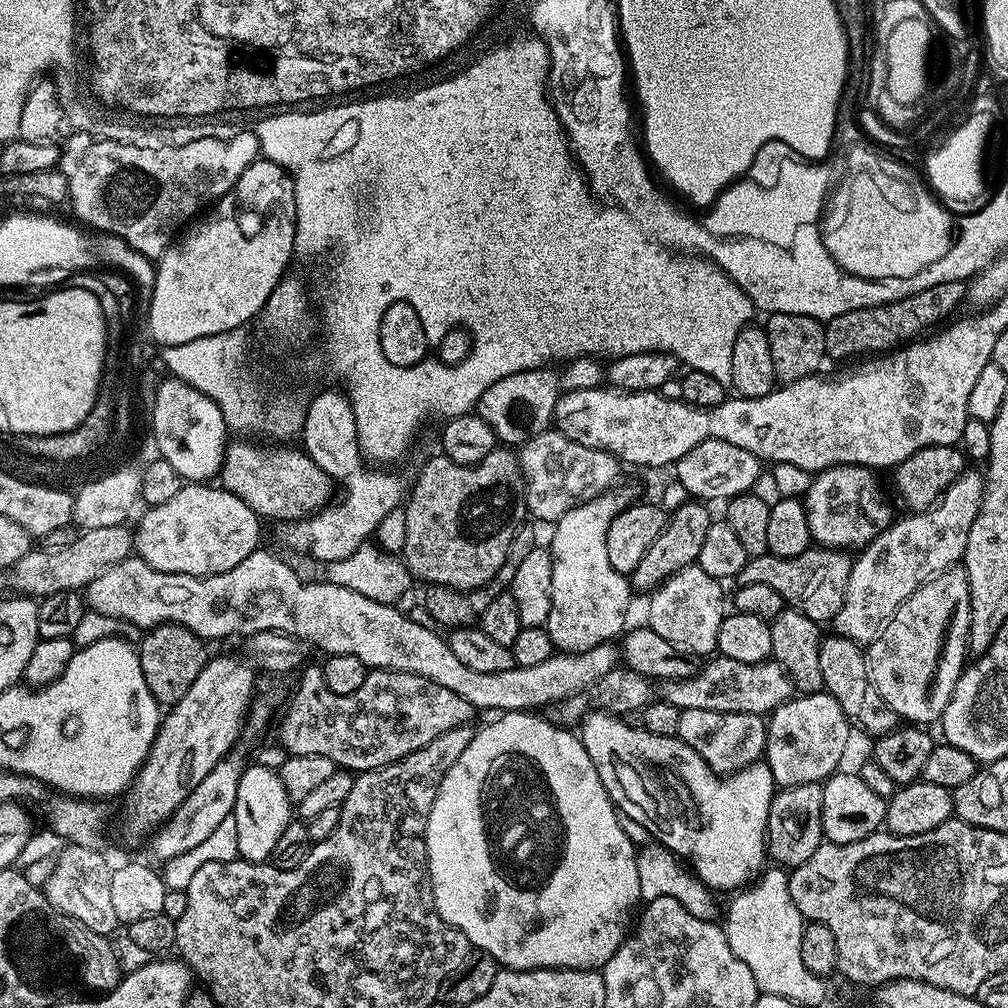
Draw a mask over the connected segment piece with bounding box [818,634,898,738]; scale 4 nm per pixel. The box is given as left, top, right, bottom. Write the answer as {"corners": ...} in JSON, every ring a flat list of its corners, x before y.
{"corners":[[835,634,825,635,820,641,820,649,818,650,818,663,822,669,822,682,824,683,823,691,828,692,838,702,838,706,842,706,842,710,846,714,849,725,853,729,856,728,860,732,865,732,871,738,879,738,887,732,893,732,898,727,898,717,894,710,890,710,890,706,884,704,884,700,878,694,878,690,872,685,872,679,868,676,868,661,866,652,859,644,855,644,850,638,845,636,837,636]]}

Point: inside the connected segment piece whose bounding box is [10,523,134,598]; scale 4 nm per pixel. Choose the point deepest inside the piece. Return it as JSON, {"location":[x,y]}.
{"location":[38,574]}

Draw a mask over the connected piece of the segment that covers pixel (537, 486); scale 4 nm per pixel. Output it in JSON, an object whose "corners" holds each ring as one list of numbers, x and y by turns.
{"corners":[[555,430,540,432,519,445,518,459,524,475,524,500,528,511,533,517,536,515,549,522,559,520,589,494,611,489,622,469,621,461,610,453,582,446]]}

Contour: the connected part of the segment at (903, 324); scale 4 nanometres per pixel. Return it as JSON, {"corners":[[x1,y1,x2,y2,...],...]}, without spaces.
{"corners":[[955,280,954,282,942,282,938,286,930,286,918,294,910,294,906,298,895,300,886,306,874,306,866,310,850,310,846,314,838,314,838,318,827,321,823,325,824,355,831,361,831,359,848,360,851,356,864,358,869,354,887,353,889,350,911,341,917,334,923,333,920,332,923,328,931,329,933,326,947,321,953,315,951,312,959,306,963,298,964,300,966,298,965,285,961,281]]}

